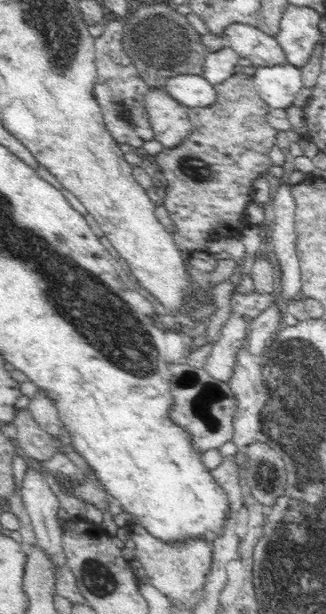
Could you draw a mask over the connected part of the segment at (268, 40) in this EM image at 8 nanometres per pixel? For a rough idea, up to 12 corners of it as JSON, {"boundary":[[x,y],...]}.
{"boundary":[[235,22],[223,36],[255,67],[287,64],[274,35]]}

